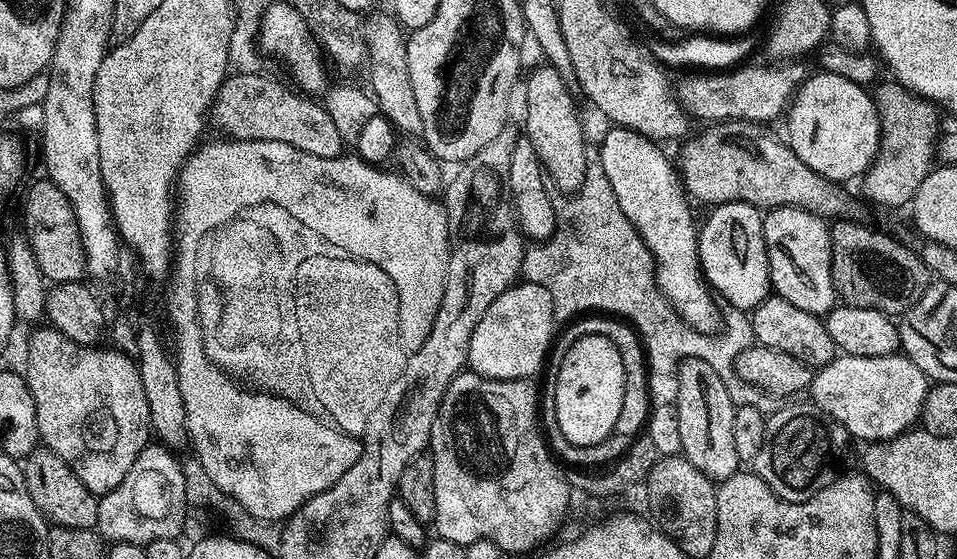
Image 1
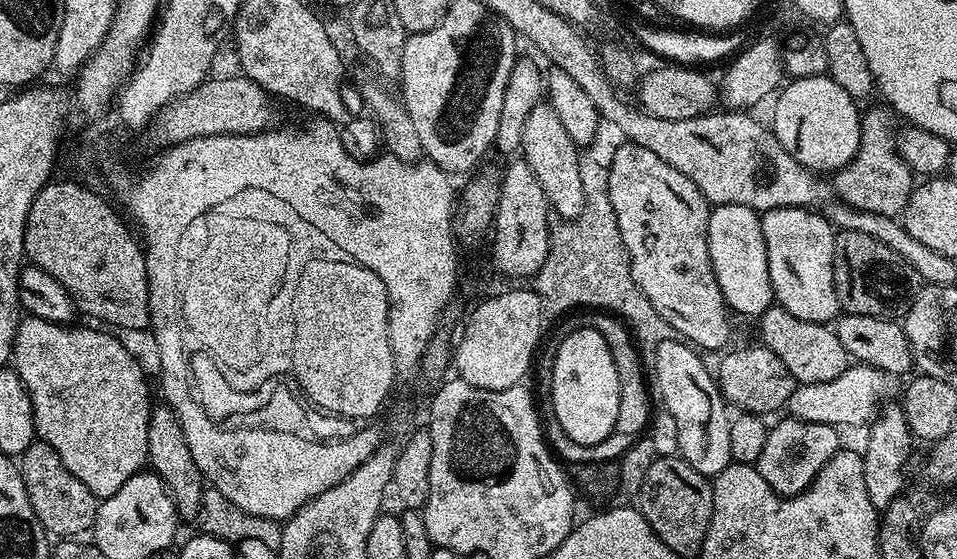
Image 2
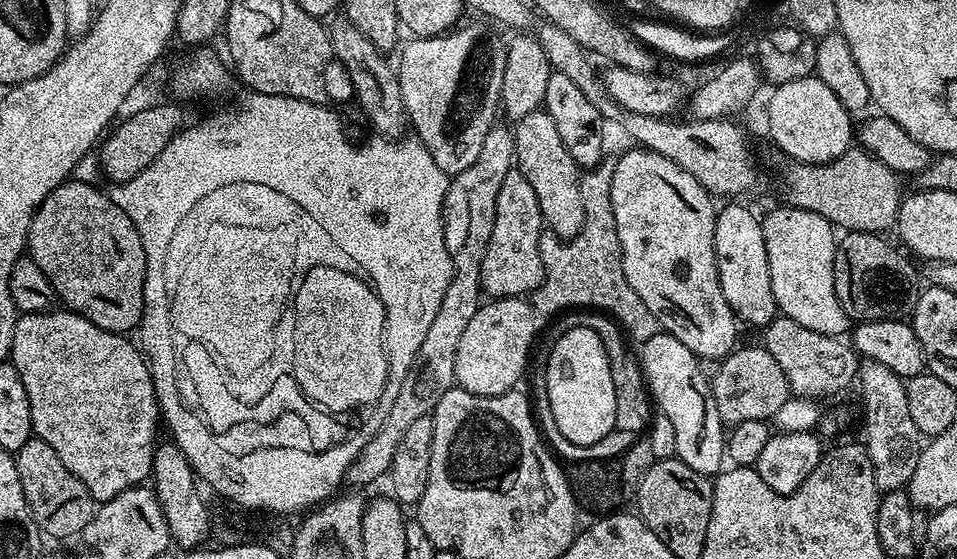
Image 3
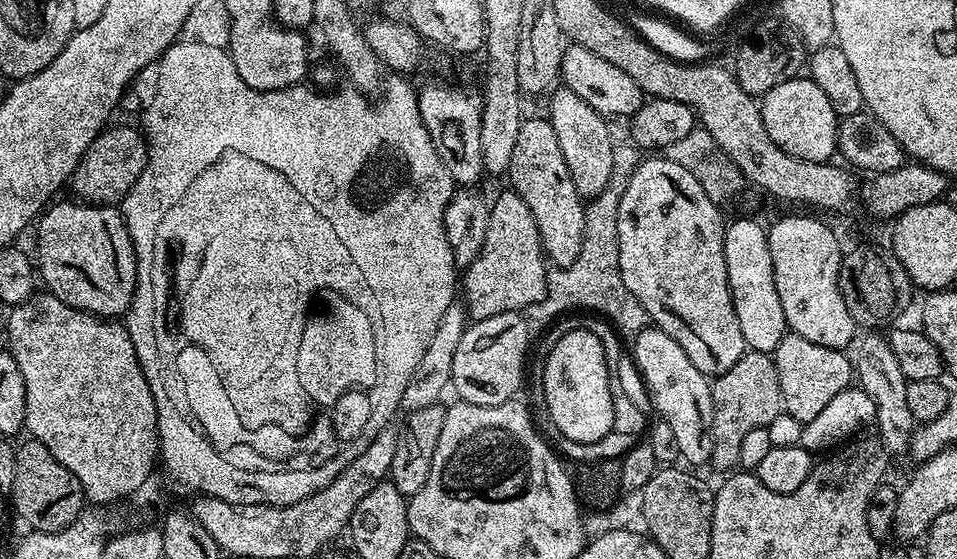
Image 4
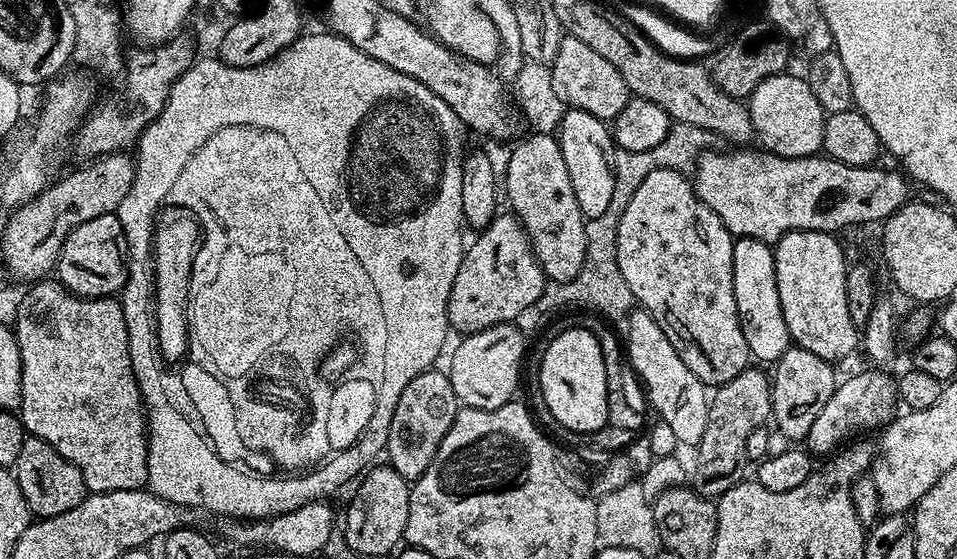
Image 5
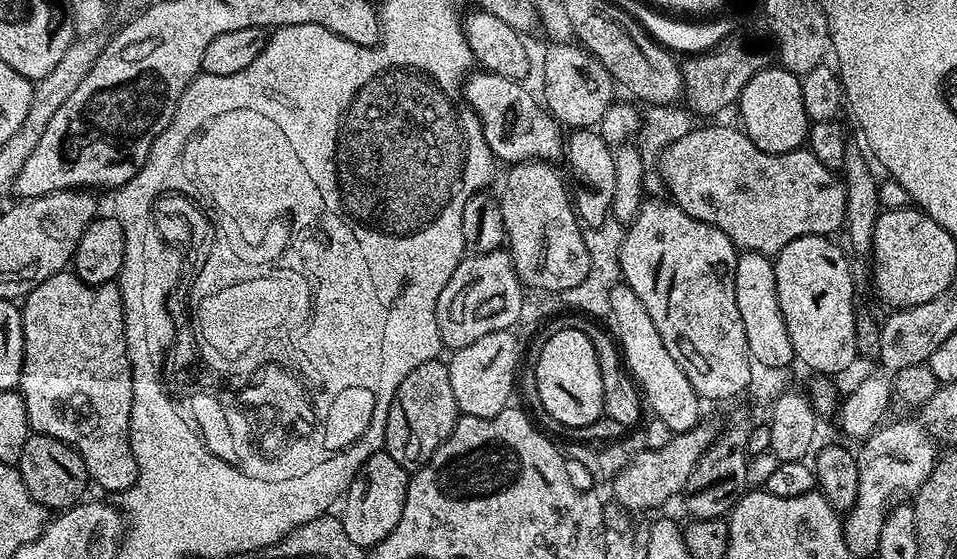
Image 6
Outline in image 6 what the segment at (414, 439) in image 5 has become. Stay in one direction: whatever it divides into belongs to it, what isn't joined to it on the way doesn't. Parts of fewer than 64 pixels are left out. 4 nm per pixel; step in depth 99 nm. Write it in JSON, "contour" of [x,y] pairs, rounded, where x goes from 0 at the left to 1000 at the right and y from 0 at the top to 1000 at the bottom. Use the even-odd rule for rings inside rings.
{"contour":[[[460,640],[441,648],[441,655],[433,655],[433,662],[420,676],[420,691],[416,691],[403,748],[400,807],[405,809],[416,834],[427,841],[439,837],[454,814],[458,798],[466,791],[478,750],[479,732],[467,649]]]}

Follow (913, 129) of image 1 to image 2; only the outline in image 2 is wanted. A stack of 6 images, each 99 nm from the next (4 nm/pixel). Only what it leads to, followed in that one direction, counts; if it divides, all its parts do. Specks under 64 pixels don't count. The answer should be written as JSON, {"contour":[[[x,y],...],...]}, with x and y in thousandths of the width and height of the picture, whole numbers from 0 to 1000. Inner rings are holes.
{"contour":[[[927,190],[918,191],[902,202],[897,268],[887,293],[873,308],[867,327],[874,356],[887,365],[889,372],[909,383],[939,388],[953,345],[955,309],[939,275],[938,250],[934,242],[937,216],[932,195]]]}

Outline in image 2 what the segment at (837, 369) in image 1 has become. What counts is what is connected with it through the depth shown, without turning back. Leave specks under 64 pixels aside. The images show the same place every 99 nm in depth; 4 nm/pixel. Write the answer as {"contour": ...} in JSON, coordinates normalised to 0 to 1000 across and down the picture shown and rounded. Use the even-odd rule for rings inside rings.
{"contour":[[[891,649],[876,676],[867,676],[867,683],[833,687],[823,714],[821,737],[827,750],[838,755],[859,755],[870,762],[907,762],[915,750],[922,725],[929,714],[927,708],[932,701],[932,687],[933,674],[928,667],[910,658],[907,651]]]}

